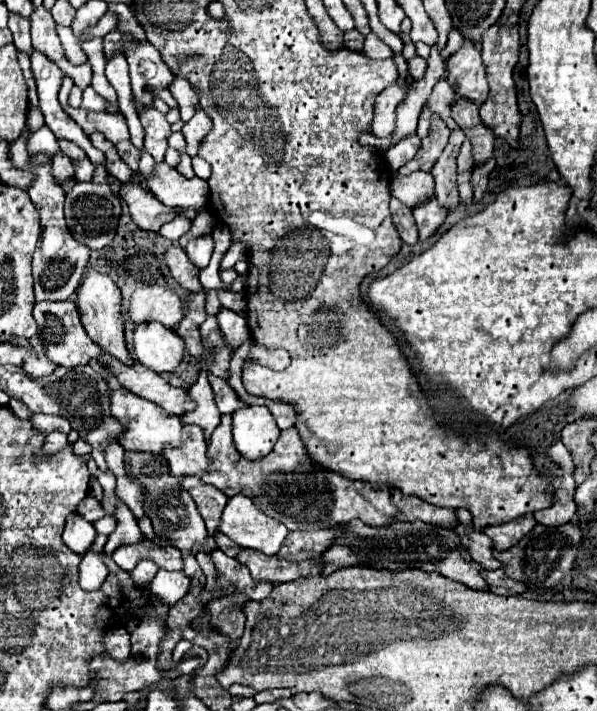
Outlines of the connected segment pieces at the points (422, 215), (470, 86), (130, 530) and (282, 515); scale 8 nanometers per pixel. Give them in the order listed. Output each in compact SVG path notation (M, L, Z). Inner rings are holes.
M430 198L414 208L414 218L416 218L418 232L420 232L420 240L426 240L430 234L436 232L436 228L444 222L446 212L448 210L442 208L436 198Z
M466 40L454 56L446 60L448 84L456 90L456 94L482 104L488 98L488 80L486 66L482 62L482 54L478 44Z
M126 504L118 506L114 518L118 522L118 526L108 536L108 542L104 546L104 554L106 556L112 556L112 552L116 550L118 544L136 544L136 542L142 542L142 532L138 530L138 522L136 522L134 514L128 510Z
M226 414L218 430L210 436L208 456L214 458L204 480L218 490L222 490L228 498L236 494L244 494L252 498L252 502L268 516L282 522L288 530L314 532L322 528L332 528L336 524L346 524L354 518L366 522L368 526L392 526L392 520L398 520L400 510L390 500L390 490L376 490L368 482L356 482L334 472L328 472L308 460L306 448L298 436L296 428L282 430L274 450L256 462L250 462L240 456L232 442L232 418Z

